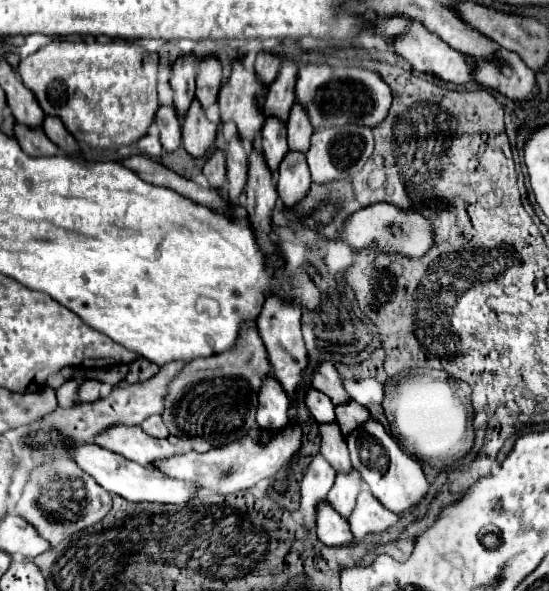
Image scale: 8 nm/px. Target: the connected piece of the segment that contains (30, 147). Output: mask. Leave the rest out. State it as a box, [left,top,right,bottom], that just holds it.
[16,125,58,157]

